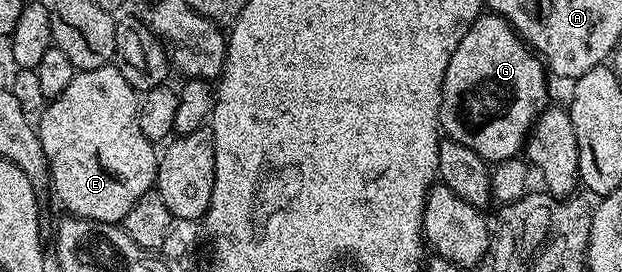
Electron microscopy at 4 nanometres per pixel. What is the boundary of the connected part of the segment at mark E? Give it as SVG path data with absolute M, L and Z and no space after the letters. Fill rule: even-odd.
M115 65L90 69L89 71L77 71L75 77L70 81L70 85L66 85L66 89L62 89L62 93L51 100L39 112L38 118L40 118L40 123L38 119L38 134L44 156L48 162L50 187L52 183L57 197L60 198L61 205L68 210L65 212L77 219L89 219L99 223L114 223L117 225L123 224L126 213L130 213L130 209L134 209L134 201L138 201L138 197L142 197L142 193L153 190L156 182L156 164L158 162L157 148L149 139L142 137L142 129L138 129L138 92L129 85L126 77L122 77L122 73Z

